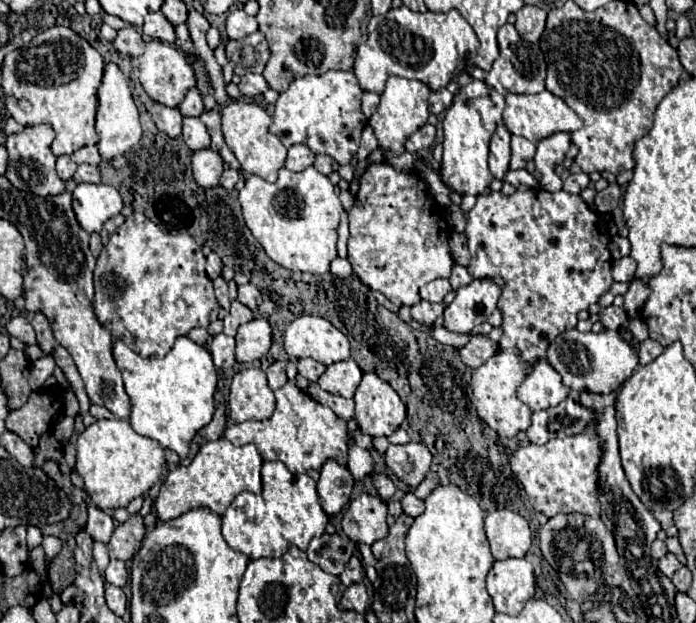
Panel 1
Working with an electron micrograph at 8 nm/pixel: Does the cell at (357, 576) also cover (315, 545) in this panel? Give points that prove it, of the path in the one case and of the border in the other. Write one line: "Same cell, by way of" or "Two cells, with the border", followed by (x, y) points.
Two cells, with the border (339, 576), (345, 570), (345, 567), (349, 564), (349, 561), (352, 559), (352, 556), (356, 554)

